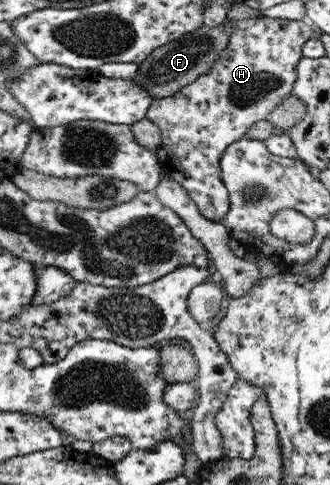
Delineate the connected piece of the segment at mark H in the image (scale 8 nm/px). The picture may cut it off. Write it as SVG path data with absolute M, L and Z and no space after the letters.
M260 16L246 20L226 20L232 27L226 48L214 61L212 68L202 76L181 88L176 94L154 99L146 111L145 118L161 130L161 144L155 150L161 170L187 190L197 204L200 214L218 222L228 212L228 191L221 179L220 161L222 153L234 141L245 137L248 129L267 116L293 92L297 81L297 66L303 59L302 45L313 38L311 24L307 20L284 20Z

